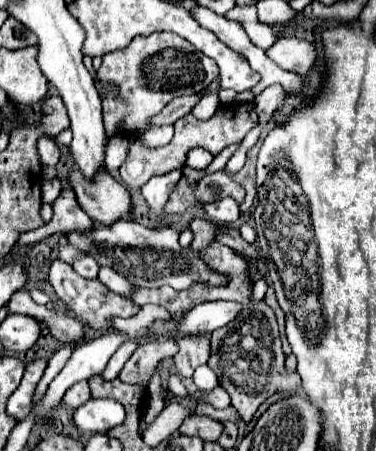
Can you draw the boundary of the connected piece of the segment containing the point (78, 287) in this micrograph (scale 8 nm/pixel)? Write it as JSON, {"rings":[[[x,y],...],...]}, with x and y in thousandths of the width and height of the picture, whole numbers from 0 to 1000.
{"rings":[[[146,574],[136,588],[136,605],[130,619],[141,623],[141,641],[146,650],[242,725],[242,729],[269,729],[269,734],[290,734],[295,729],[295,703],[348,703],[364,694],[364,676],[301,645],[290,645],[263,619],[226,619],[210,605],[194,601],[189,588],[178,588],[162,574]]]}

